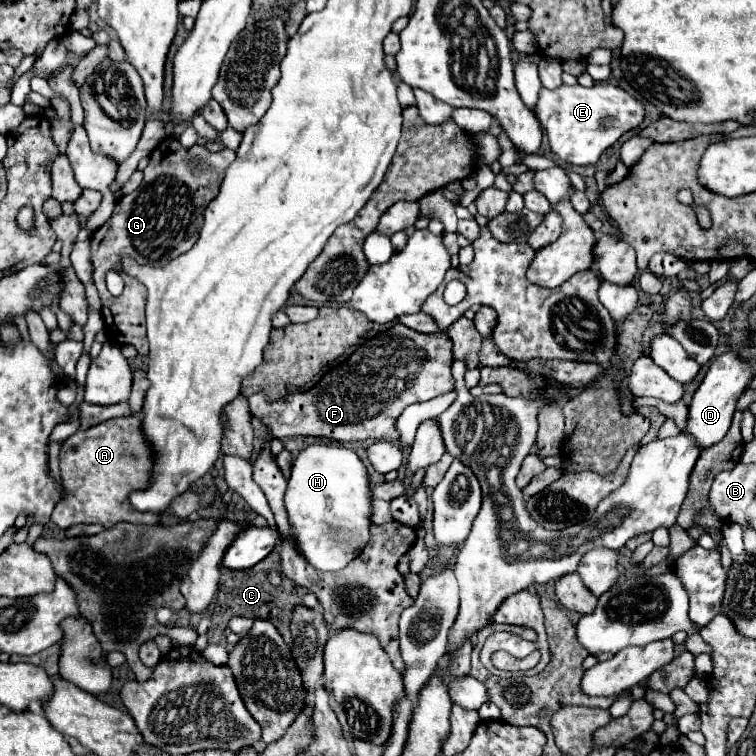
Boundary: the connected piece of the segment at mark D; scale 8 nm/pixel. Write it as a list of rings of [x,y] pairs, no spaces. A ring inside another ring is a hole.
[[[725,353],[721,357],[717,357],[711,363],[711,369],[707,371],[703,383],[699,385],[697,393],[693,395],[693,401],[689,405],[689,417],[687,417],[687,427],[683,429],[685,435],[693,437],[695,445],[699,449],[709,449],[713,445],[717,445],[729,431],[731,427],[731,419],[735,413],[735,405],[739,401],[739,397],[743,395],[747,383],[751,381],[751,369],[749,365],[737,357],[735,353]]]

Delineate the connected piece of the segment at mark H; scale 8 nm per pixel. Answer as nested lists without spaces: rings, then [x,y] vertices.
[[[309,445],[305,447],[291,467],[291,477],[287,481],[285,491],[285,509],[289,515],[291,537],[295,549],[305,557],[319,571],[339,571],[353,561],[369,543],[369,529],[373,525],[373,505],[371,505],[371,487],[369,487],[369,473],[363,461],[357,457],[355,451],[345,447],[331,447],[331,445]]]

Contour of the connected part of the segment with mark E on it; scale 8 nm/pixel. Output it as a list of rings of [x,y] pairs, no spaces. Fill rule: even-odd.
[[[595,83],[593,87],[561,85],[553,91],[545,87],[539,91],[535,117],[543,125],[551,151],[559,155],[559,159],[573,165],[595,165],[605,149],[643,123],[645,109],[641,101],[611,83]]]

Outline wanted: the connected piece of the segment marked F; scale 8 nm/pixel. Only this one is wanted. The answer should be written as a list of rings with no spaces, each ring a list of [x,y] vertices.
[[[397,323],[389,331],[359,345],[345,363],[333,367],[313,389],[305,393],[291,391],[273,403],[267,403],[263,393],[255,393],[249,397],[249,411],[275,439],[321,437],[335,441],[397,441],[399,431],[395,421],[407,405],[429,401],[453,389],[451,363],[453,353],[447,331],[425,335]]]

